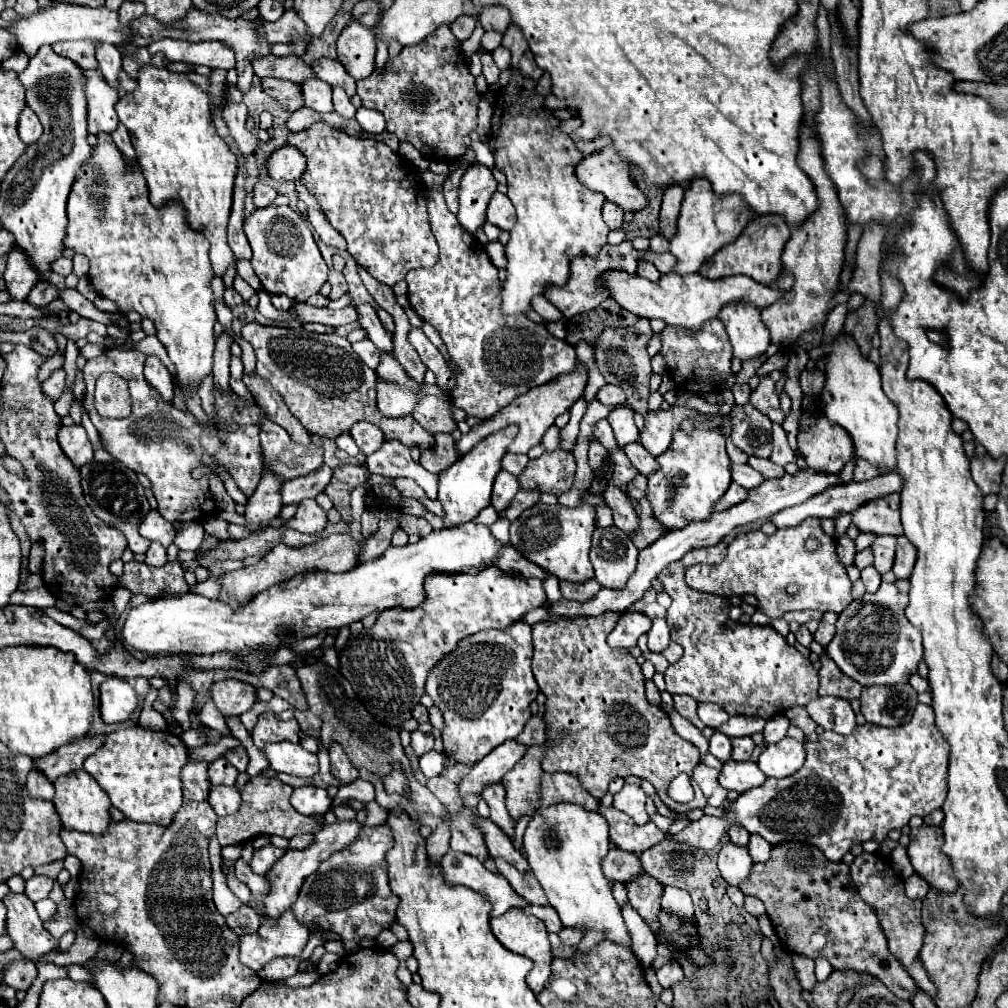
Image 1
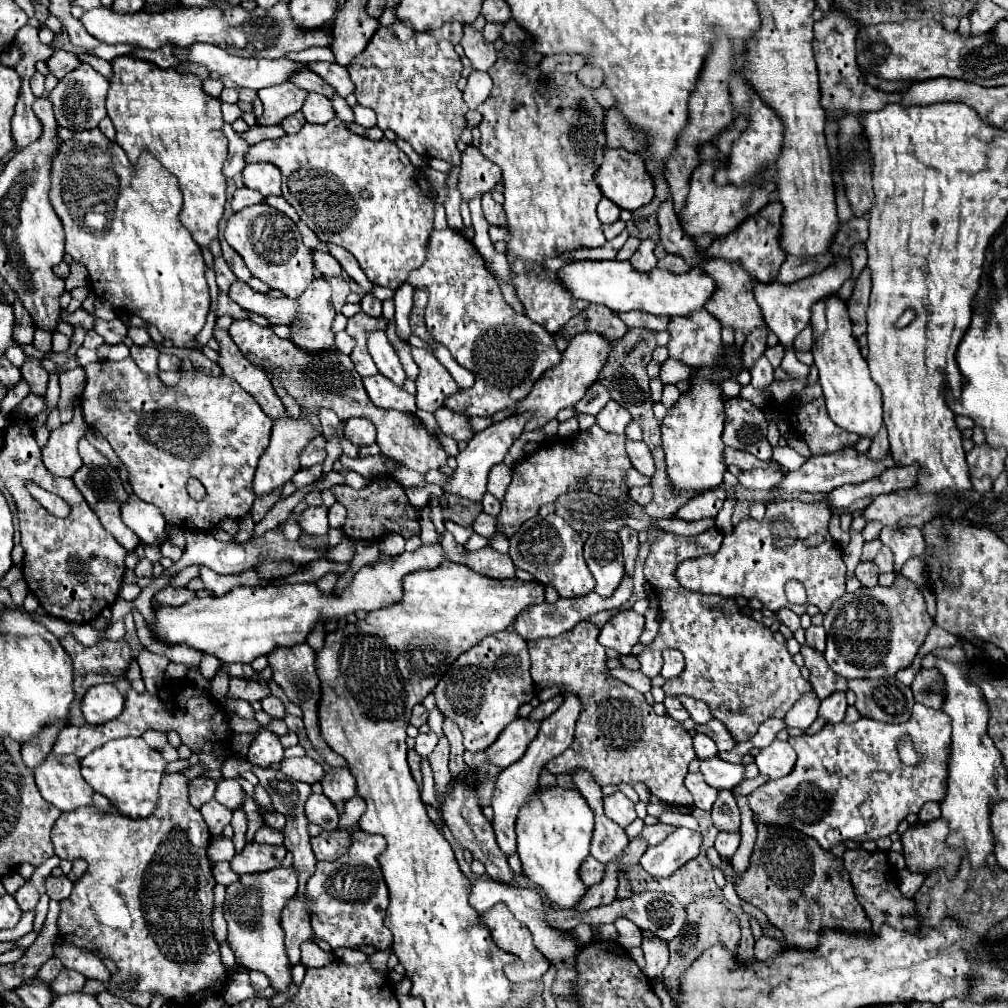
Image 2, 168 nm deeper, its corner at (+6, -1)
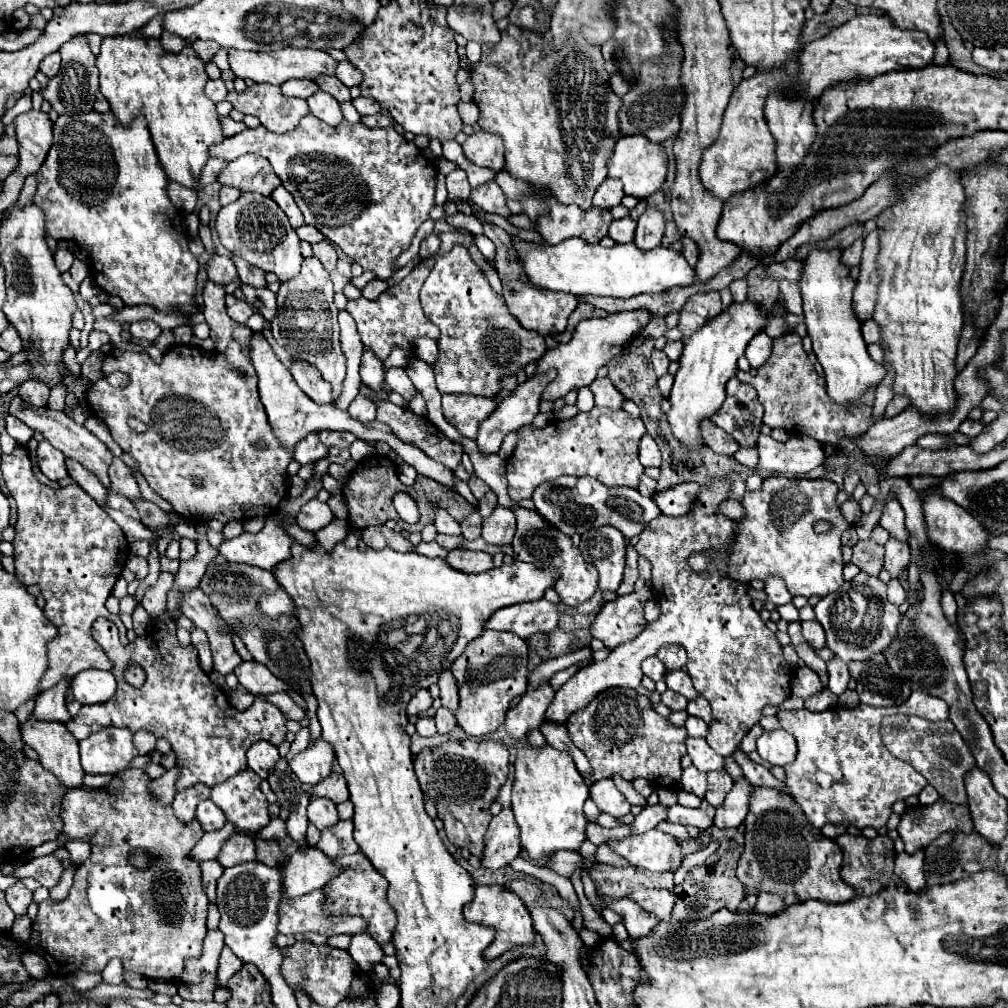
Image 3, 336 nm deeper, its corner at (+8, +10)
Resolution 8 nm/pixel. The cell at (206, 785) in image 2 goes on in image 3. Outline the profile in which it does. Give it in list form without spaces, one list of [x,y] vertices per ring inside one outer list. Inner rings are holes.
[[[193,784],[181,792],[175,794],[175,800],[173,800],[173,810],[175,814],[179,816],[179,820],[183,822],[189,822],[195,818],[195,808],[201,800],[207,800],[211,794],[211,788],[205,786],[205,784]]]

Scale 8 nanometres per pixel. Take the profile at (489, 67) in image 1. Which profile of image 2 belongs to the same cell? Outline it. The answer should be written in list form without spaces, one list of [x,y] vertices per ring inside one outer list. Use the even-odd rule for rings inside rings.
[[[465,25],[465,35],[461,39],[461,45],[465,49],[465,57],[479,71],[487,71],[497,59],[497,51],[493,43],[485,43],[481,31],[473,29],[471,25]]]

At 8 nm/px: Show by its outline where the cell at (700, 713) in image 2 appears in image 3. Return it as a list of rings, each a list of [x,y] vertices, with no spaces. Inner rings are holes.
[[[671,670],[671,672],[667,672],[665,674],[665,682],[667,682],[667,686],[673,692],[685,696],[687,700],[695,700],[699,696],[695,686],[693,686],[693,682],[691,682],[691,678],[689,678],[689,674],[685,670]]]

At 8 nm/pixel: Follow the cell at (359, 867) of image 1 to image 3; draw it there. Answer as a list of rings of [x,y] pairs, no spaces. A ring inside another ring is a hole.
[[[363,852],[351,854],[351,856],[341,856],[335,860],[335,864],[343,866],[341,874],[325,884],[323,896],[325,896],[325,910],[331,916],[359,916],[367,922],[367,934],[377,942],[377,944],[389,944],[393,938],[395,930],[395,912],[389,912],[387,904],[387,880],[381,876],[369,858]]]

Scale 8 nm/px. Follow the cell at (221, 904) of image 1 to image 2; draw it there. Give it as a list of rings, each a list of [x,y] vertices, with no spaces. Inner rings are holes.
[[[223,909],[213,911],[213,925],[211,927],[213,927],[213,935],[215,935],[217,943],[223,945],[225,939],[227,939],[227,923],[223,919]]]

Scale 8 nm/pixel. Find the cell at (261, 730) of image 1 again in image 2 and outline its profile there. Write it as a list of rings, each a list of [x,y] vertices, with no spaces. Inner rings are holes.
[[[261,729],[249,747],[247,759],[251,765],[259,767],[271,767],[273,763],[279,763],[283,759],[283,745],[279,743],[279,737],[267,729]]]

